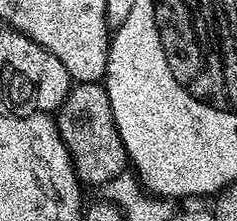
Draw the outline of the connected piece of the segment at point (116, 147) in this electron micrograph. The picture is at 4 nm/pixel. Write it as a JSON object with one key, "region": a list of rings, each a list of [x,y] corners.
{"region":[[[75,83],[70,89],[68,98],[64,98],[64,102],[57,110],[56,123],[60,138],[74,163],[74,172],[83,185],[97,184],[97,186],[103,186],[121,172],[127,171],[128,161],[124,142],[120,138],[120,130],[116,130],[116,118],[112,118],[112,102],[108,102],[108,94],[101,83]]]}

